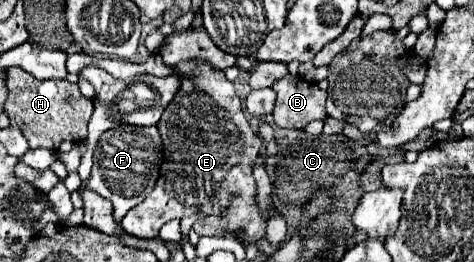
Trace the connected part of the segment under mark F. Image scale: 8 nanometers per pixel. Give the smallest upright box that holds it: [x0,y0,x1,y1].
[83,125,163,221]

